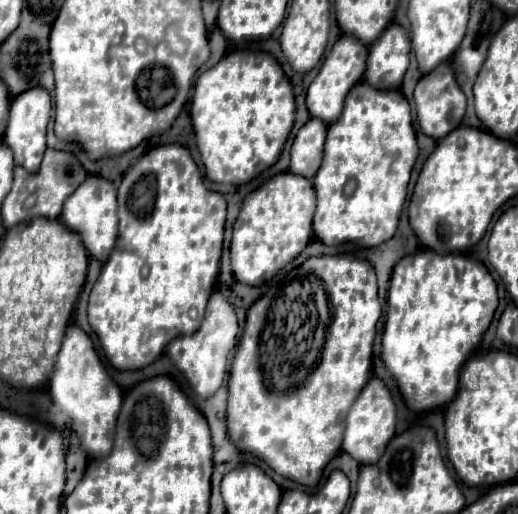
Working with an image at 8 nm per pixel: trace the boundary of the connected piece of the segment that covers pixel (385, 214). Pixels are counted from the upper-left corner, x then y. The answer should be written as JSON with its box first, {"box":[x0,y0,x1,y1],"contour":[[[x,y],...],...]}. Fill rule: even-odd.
{"box":[313,79,419,247],"contour":[[[365,79],[357,83],[357,87],[353,87],[353,91],[349,91],[345,99],[345,111],[341,113],[341,119],[337,119],[337,123],[327,129],[323,161],[313,177],[313,185],[317,191],[317,211],[313,217],[315,237],[327,245],[353,241],[363,247],[377,247],[383,241],[391,239],[407,199],[407,185],[417,159],[417,151],[419,147],[413,129],[411,107],[405,95],[399,89],[377,91],[375,87],[369,87]],[[349,177],[357,179],[357,189],[351,197],[343,195],[343,185]]]}

